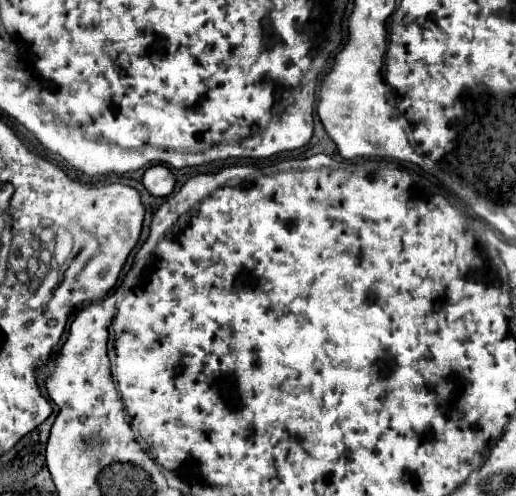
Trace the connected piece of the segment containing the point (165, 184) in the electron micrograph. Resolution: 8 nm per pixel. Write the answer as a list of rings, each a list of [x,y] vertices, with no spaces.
[[[150,166],[146,172],[144,172],[144,178],[142,178],[142,184],[146,186],[146,190],[152,194],[152,196],[168,196],[172,190],[174,190],[174,178],[170,174],[170,170],[166,166]]]

